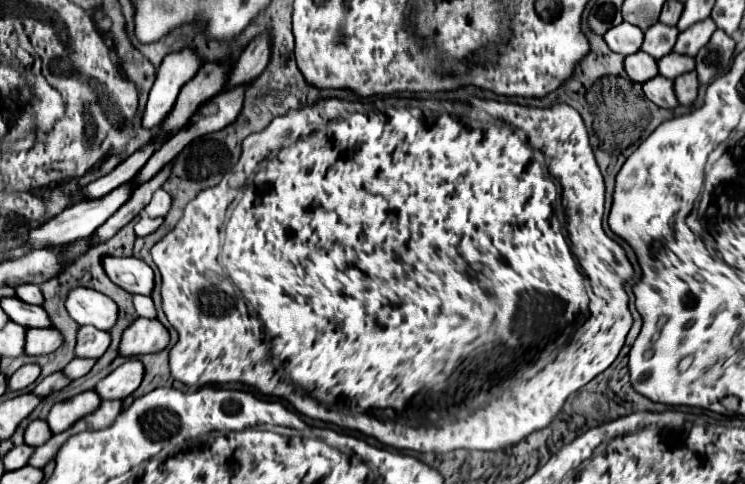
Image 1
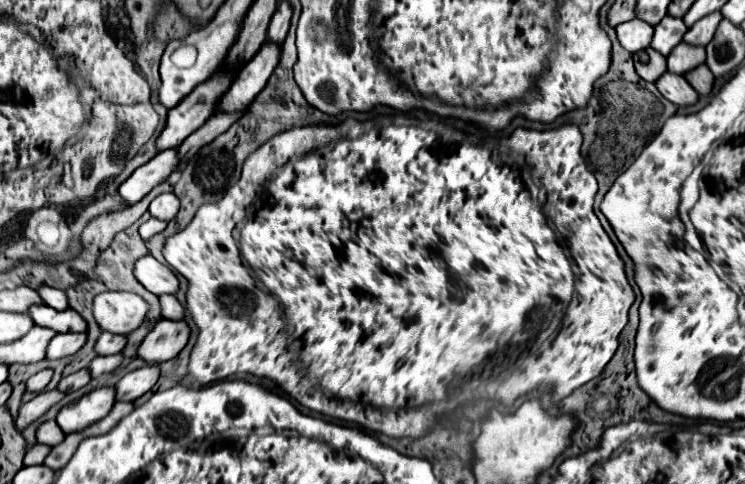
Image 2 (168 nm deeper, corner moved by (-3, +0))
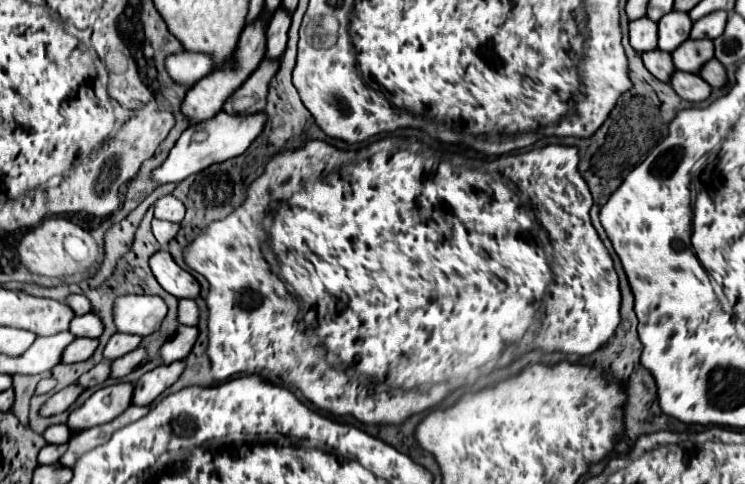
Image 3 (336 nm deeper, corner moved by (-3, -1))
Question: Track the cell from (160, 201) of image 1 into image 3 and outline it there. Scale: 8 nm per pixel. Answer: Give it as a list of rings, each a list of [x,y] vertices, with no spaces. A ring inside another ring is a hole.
[[[165,195],[155,203],[155,217],[171,223],[181,223],[185,217],[185,205],[173,195]]]

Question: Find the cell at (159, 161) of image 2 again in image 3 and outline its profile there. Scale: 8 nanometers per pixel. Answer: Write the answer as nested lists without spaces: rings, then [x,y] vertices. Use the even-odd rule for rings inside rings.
[[[219,111],[213,119],[207,119],[207,121],[201,121],[197,125],[197,129],[205,129],[209,133],[207,141],[203,143],[195,143],[191,139],[195,127],[189,127],[177,141],[177,145],[171,149],[169,157],[165,159],[165,163],[153,171],[153,179],[163,185],[163,183],[179,183],[181,179],[187,179],[189,175],[195,175],[215,163],[221,163],[221,161],[229,161],[233,157],[239,157],[243,155],[249,145],[263,133],[263,127],[267,123],[267,113],[261,111],[261,113],[253,113],[253,115],[229,115],[225,111]]]

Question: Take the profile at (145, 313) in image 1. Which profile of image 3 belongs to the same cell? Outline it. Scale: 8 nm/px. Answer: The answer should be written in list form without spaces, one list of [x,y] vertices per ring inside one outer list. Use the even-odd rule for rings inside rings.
[[[193,299],[179,301],[179,323],[181,325],[197,325],[199,323],[199,307]]]

